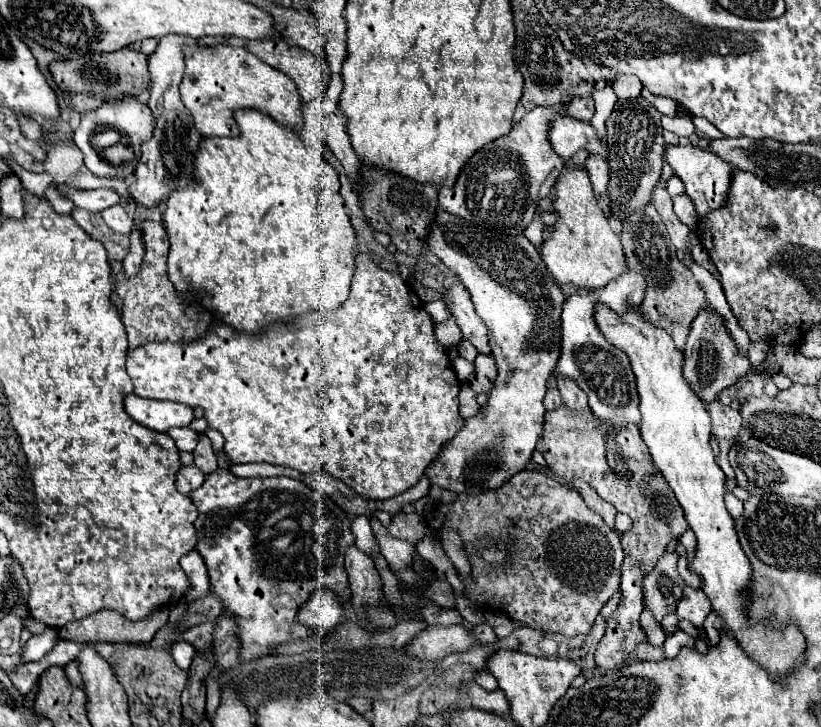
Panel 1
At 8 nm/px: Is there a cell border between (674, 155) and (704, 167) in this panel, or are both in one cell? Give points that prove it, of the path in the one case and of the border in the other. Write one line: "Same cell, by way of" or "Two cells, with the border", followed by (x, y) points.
Same cell, by way of (689, 161)

